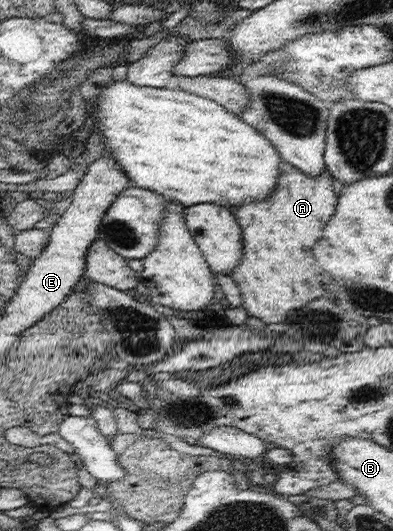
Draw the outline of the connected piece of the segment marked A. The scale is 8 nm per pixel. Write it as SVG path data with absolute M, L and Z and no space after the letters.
M285 160L277 195L267 201L247 203L239 209L239 219L245 227L245 249L234 279L241 287L248 315L263 319L270 330L285 331L283 323L288 322L293 310L306 307L323 295L317 279L319 267L309 251L323 235L323 227L335 213L335 205L337 195L328 169L317 177L309 177Z

